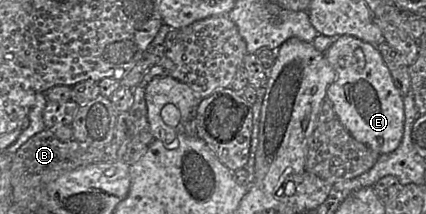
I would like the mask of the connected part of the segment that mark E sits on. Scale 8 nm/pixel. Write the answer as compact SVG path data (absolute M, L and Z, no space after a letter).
M351 35L339 36L324 52L337 77L327 89L328 99L347 131L379 155L394 151L404 130L403 97L375 45Z

